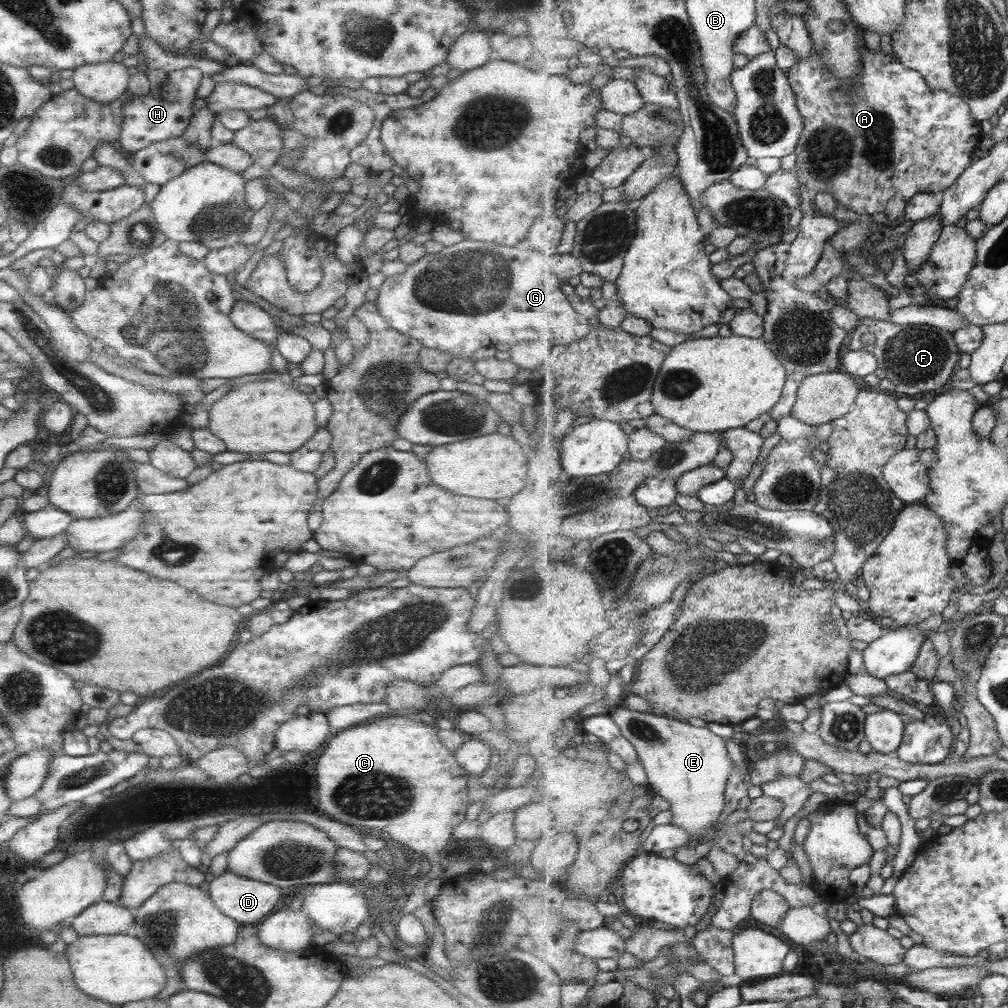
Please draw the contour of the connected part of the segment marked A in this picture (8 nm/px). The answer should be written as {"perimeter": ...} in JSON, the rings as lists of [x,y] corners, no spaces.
{"perimeter":[[[862,42],[862,59],[863,70],[852,82],[835,78],[834,73],[830,71],[829,64],[822,60],[822,56],[818,50],[814,48],[814,52],[809,58],[797,60],[789,69],[788,76],[790,77],[790,85],[795,91],[796,100],[798,101],[799,110],[802,112],[805,127],[803,129],[802,139],[799,141],[795,155],[797,156],[797,176],[801,183],[805,183],[811,190],[817,192],[830,192],[839,202],[842,209],[850,209],[860,216],[868,216],[871,214],[881,213],[886,215],[891,222],[901,221],[906,212],[906,208],[910,200],[919,193],[936,193],[942,195],[942,192],[951,188],[952,184],[961,176],[973,163],[972,154],[979,148],[979,140],[983,132],[981,131],[981,122],[978,121],[970,109],[970,104],[960,96],[947,91],[933,89],[927,84],[922,73],[915,69],[907,68],[894,51],[886,54],[879,49],[878,52],[871,52]]]}

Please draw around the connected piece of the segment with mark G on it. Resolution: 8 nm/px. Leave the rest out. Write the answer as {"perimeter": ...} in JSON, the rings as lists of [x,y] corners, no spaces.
{"perimeter":[[[463,239],[435,254],[424,254],[400,274],[386,277],[377,289],[377,300],[373,304],[389,328],[418,340],[422,347],[439,350],[455,359],[472,359],[475,350],[495,347],[496,344],[539,341],[568,345],[587,336],[592,325],[586,316],[574,309],[570,298],[563,293],[564,282],[553,273],[550,253],[545,263],[542,253],[525,245],[507,247]]]}

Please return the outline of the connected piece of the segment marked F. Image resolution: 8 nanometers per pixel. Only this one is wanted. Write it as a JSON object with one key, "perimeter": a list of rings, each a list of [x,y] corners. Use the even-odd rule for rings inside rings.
{"perimeter":[[[871,318],[861,319],[860,325],[850,333],[844,350],[867,350],[871,354],[875,354],[877,362],[879,362],[879,369],[885,371],[885,377],[894,385],[904,382],[917,387],[920,391],[937,391],[939,388],[943,388],[945,384],[948,384],[952,374],[958,369],[959,359],[962,355],[954,339],[954,333],[948,330],[937,328],[930,324],[900,325],[894,323],[892,320],[875,320]],[[865,334],[872,334],[875,341],[872,344],[863,342]]]}

